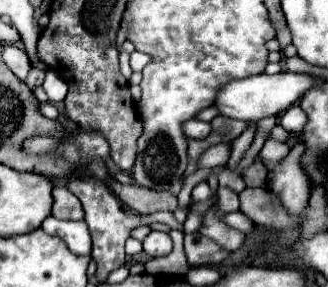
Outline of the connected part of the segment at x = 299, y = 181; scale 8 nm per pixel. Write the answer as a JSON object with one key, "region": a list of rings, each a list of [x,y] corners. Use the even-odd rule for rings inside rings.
{"region":[[[297,143],[289,151],[289,155],[275,165],[269,183],[269,191],[277,193],[281,205],[285,205],[285,211],[289,211],[289,215],[293,217],[301,215],[309,201],[309,179],[299,163],[303,151],[305,147]]]}

